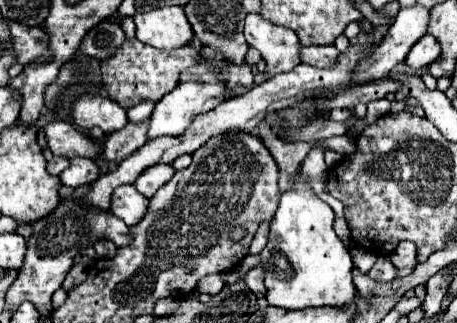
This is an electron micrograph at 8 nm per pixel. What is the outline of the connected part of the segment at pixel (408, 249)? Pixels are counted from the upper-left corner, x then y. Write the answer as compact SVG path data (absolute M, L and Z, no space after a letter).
M400 242L398 248L390 254L390 260L398 268L398 278L410 274L416 266L416 244L414 242Z

